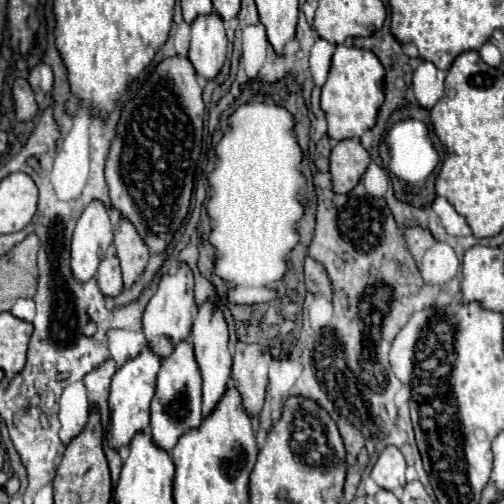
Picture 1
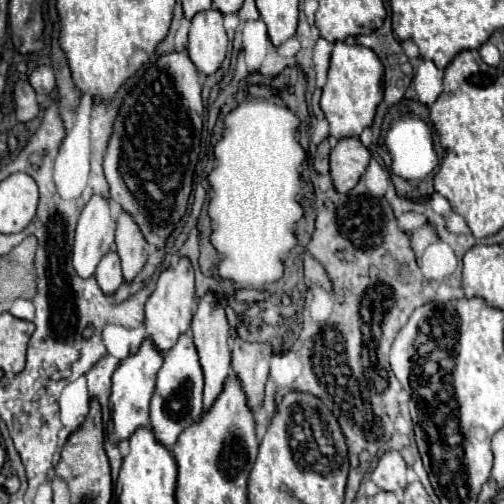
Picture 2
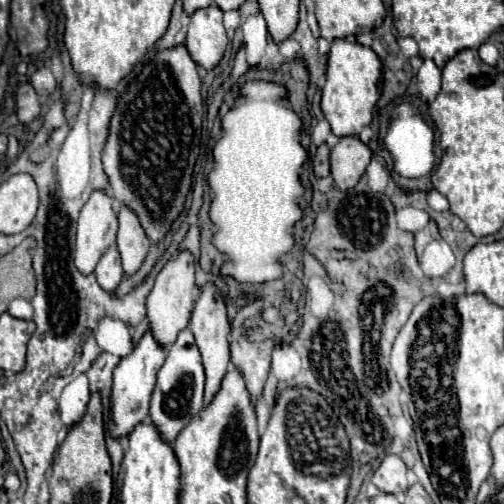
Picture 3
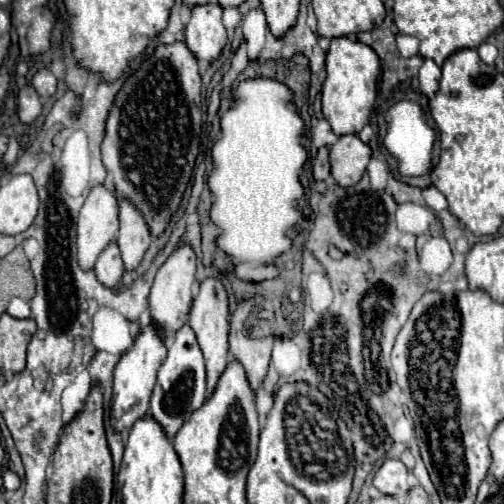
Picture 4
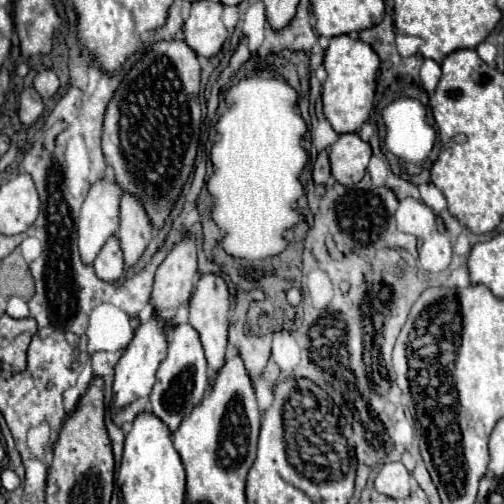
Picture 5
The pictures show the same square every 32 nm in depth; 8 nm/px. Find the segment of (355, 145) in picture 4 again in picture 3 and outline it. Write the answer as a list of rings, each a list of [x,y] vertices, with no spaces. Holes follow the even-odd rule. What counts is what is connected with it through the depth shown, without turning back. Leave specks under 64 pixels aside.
[[[356,136],[340,138],[330,152],[330,174],[338,190],[354,188],[370,162],[370,148]]]

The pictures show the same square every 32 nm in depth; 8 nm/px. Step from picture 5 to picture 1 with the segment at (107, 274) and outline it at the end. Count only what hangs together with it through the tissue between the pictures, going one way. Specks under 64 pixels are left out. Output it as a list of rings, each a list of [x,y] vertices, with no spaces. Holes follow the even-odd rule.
[[[108,256],[100,262],[96,282],[104,296],[116,298],[122,292],[122,272],[120,272],[120,262],[116,260],[116,256]]]

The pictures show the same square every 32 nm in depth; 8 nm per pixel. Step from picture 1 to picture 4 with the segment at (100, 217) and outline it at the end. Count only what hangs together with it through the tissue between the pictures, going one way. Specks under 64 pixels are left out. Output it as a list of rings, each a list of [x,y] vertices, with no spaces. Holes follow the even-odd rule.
[[[112,186],[92,188],[78,218],[78,266],[92,270],[100,252],[116,240],[118,204]]]

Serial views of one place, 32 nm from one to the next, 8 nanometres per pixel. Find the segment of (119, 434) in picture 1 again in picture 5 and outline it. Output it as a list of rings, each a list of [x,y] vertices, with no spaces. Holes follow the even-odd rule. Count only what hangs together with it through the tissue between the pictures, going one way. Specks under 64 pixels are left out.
[[[152,316],[146,324],[138,326],[132,344],[124,350],[122,358],[118,360],[114,374],[114,406],[112,406],[114,424],[122,426],[126,422],[134,422],[138,414],[148,410],[148,398],[156,382],[156,370],[166,356],[166,332],[168,326],[156,316]]]

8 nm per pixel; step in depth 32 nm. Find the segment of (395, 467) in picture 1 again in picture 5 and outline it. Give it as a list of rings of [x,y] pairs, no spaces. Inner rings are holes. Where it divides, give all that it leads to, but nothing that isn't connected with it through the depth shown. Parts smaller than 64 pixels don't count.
[[[386,462],[378,476],[374,478],[374,486],[380,494],[392,496],[396,500],[404,500],[410,488],[410,472],[404,468],[402,462]]]

